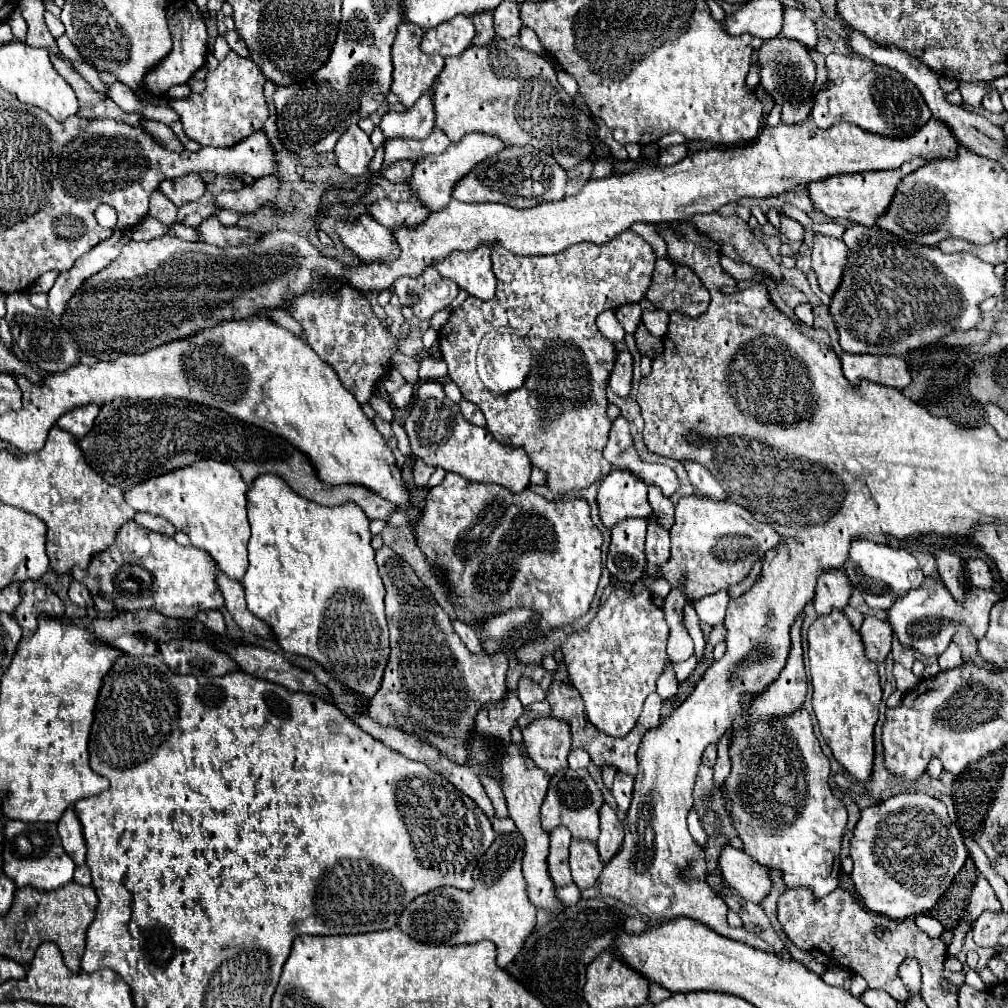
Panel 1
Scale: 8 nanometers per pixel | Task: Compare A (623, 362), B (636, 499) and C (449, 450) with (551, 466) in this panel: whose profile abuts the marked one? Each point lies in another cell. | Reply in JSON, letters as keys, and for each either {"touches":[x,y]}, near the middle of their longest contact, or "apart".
{"A":{"touches":[611,369]},"B":{"touches":[605,475]},"C":{"touches":[511,446]}}

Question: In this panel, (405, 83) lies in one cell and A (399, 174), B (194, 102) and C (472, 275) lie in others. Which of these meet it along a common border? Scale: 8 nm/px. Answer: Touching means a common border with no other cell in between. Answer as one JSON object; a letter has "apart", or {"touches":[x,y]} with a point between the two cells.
{"A":"apart","B":"apart","C":"apart"}

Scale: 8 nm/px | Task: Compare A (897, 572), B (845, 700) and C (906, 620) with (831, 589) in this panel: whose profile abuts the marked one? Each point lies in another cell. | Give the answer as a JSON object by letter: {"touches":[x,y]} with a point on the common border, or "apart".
{"A":{"touches":[847,578]},"B":{"touches":[831,611]},"C":"apart"}

